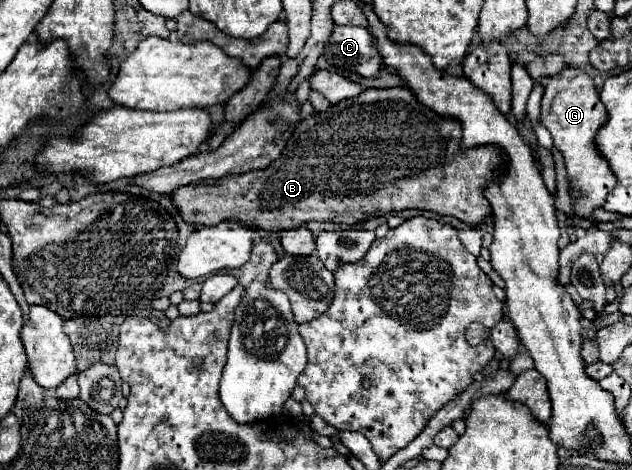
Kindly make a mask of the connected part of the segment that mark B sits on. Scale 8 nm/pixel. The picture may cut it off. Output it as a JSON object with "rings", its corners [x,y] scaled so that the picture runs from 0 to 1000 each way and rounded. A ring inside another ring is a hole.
{"rings":[[[578,189],[559,211],[546,211],[524,223],[517,236],[476,253],[441,338],[435,338],[422,360],[375,377],[350,377],[343,385],[315,385],[274,402],[267,419],[286,466],[299,479],[343,479],[356,466],[369,466],[416,491],[454,491],[489,470],[559,479],[612,453],[663,445],[714,457],[745,483],[755,483],[777,453],[777,436],[767,423],[764,402],[780,385],[783,360],[796,347],[793,338],[790,317],[780,309],[729,321],[726,257],[688,245],[682,232],[666,223],[647,189]]]}

